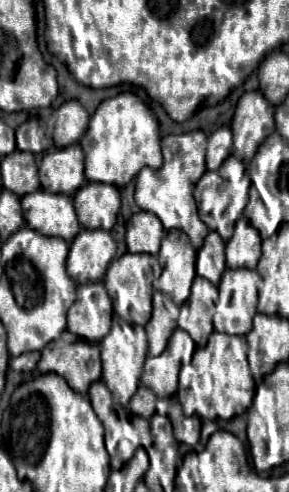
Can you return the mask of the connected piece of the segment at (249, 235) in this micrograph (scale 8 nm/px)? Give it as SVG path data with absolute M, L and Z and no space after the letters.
M241 217L235 225L231 241L227 243L227 267L255 269L259 259L261 259L259 231L245 217Z

